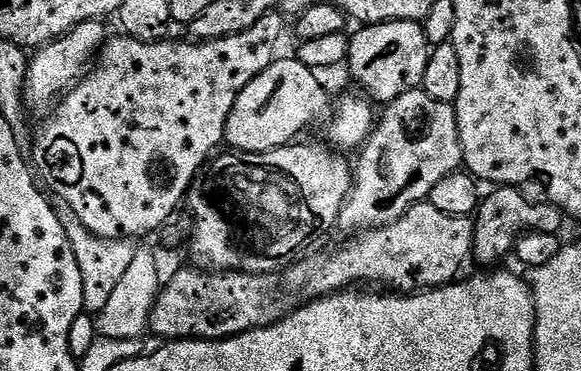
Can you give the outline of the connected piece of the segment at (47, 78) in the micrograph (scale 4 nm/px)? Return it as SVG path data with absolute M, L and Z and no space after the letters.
M90 19L81 25L77 25L67 35L62 35L59 39L54 39L52 43L45 47L40 47L30 56L29 66L27 68L27 84L26 84L26 106L33 107L48 107L54 108L59 100L87 74L93 63L93 56L102 48L103 44L109 38L106 22Z

